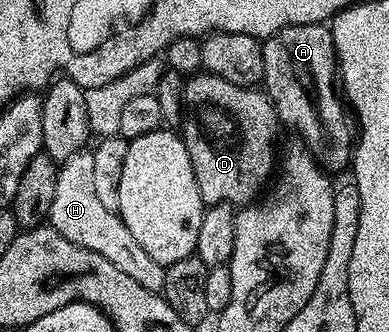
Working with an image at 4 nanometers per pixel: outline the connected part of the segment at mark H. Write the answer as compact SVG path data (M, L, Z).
M83 150L72 154L72 158L61 161L56 178L56 192L48 217L49 227L55 228L68 242L76 242L76 246L84 246L84 250L92 250L100 254L100 258L108 258L112 266L124 270L135 282L140 282L149 292L161 292L164 286L165 267L156 262L132 238L128 226L124 226L122 217L117 212L103 206L94 189L92 171L92 151Z

